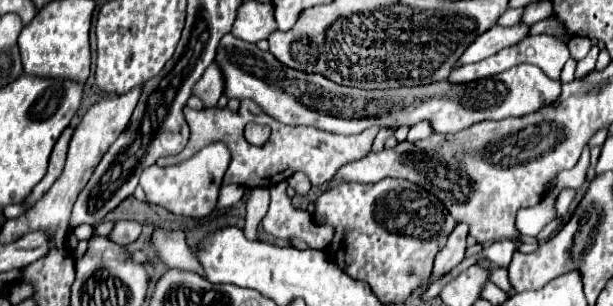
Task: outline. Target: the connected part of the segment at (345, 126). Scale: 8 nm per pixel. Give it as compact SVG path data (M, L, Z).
M227 34L217 50L215 62L225 76L227 98L249 98L257 102L269 116L283 124L315 126L333 134L361 134L371 126L399 128L415 126L427 120L437 134L453 134L483 120L503 120L511 116L533 114L561 96L561 82L547 78L537 66L519 64L503 74L473 80L467 84L451 84L439 80L427 86L397 90L361 90L327 82L321 74L301 74L281 66L269 52L261 52L255 44Z

